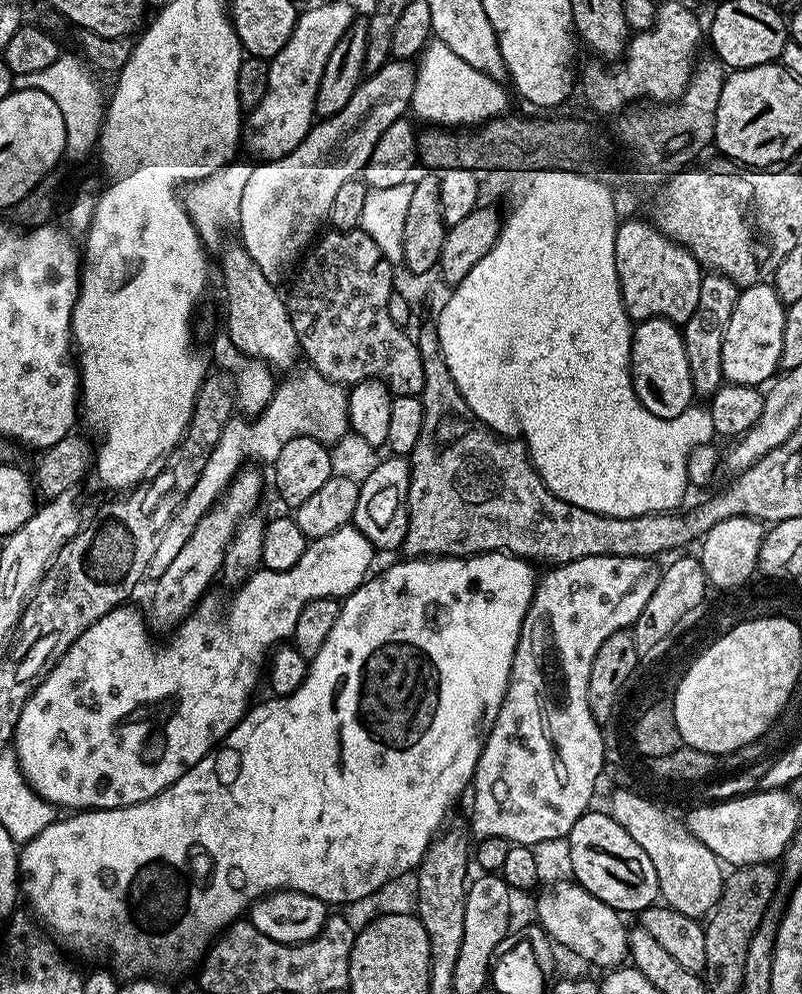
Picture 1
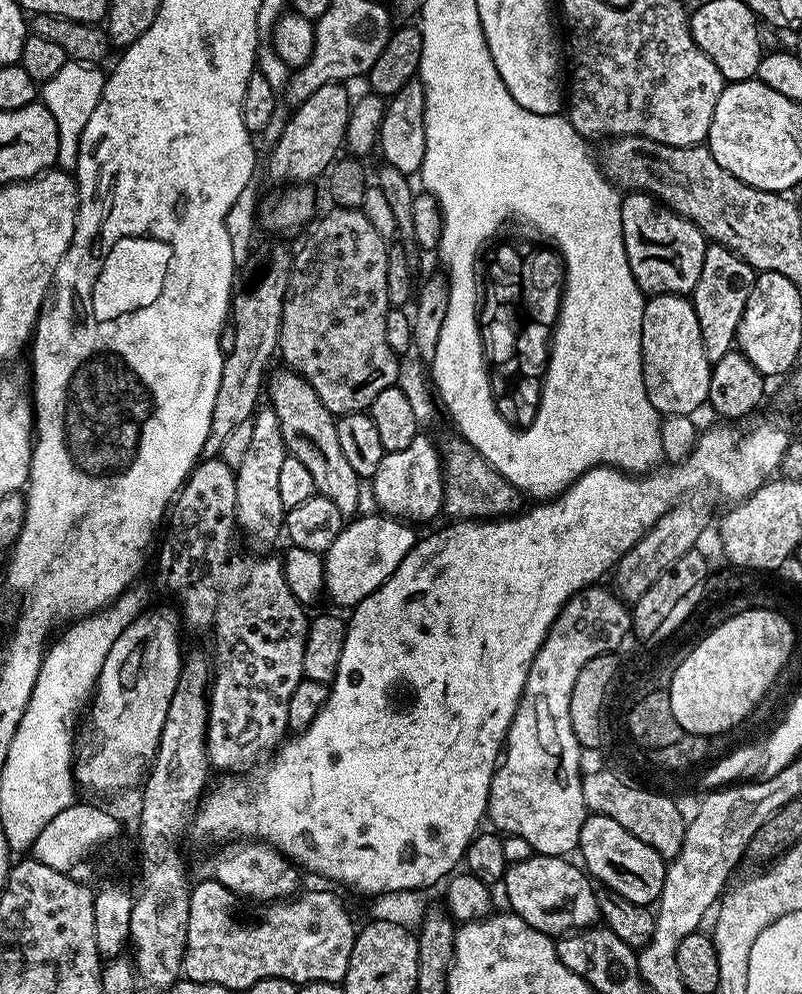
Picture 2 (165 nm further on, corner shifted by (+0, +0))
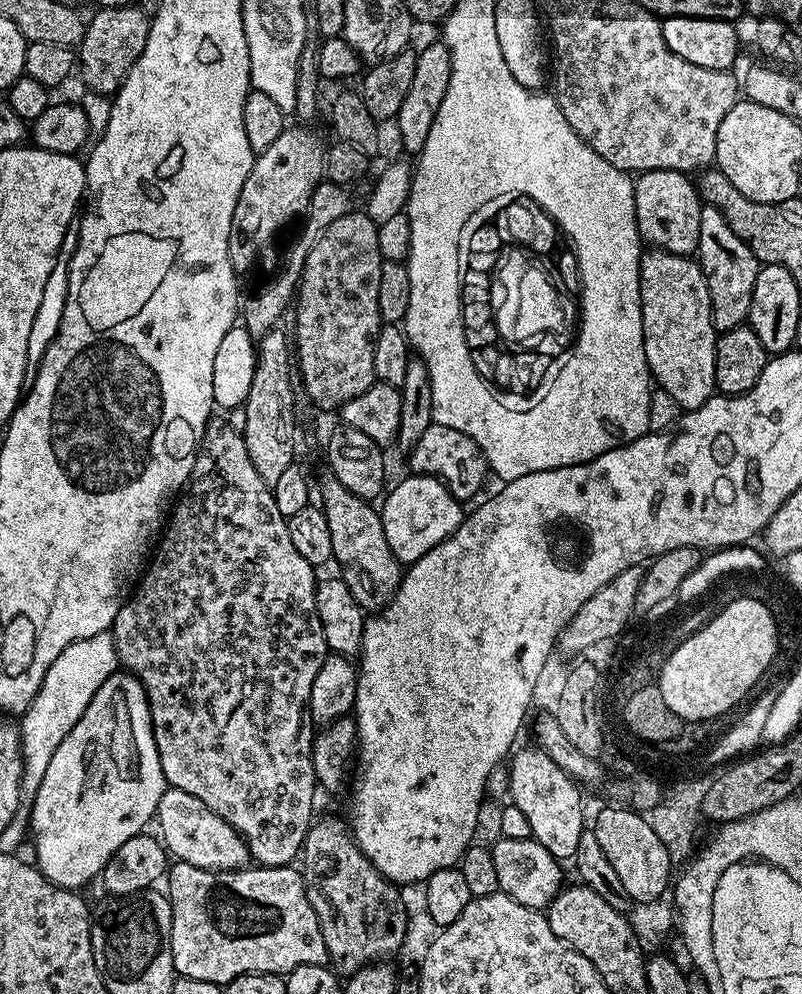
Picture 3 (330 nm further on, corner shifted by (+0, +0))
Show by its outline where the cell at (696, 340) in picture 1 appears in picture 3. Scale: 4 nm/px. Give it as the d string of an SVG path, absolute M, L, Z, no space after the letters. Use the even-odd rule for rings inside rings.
M701 207L702 226L698 226L698 263L708 278L710 306L712 307L712 325L717 333L734 330L745 323L754 294L754 282L762 267L759 258L730 230L730 222L722 218L717 208Z

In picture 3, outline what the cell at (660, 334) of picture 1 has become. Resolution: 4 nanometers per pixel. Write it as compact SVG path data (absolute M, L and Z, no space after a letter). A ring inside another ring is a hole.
M660 248L645 251L640 257L640 305L644 323L644 349L648 370L659 391L670 394L682 410L702 406L716 392L714 354L717 331L712 325L712 307L708 278L692 256L663 252Z

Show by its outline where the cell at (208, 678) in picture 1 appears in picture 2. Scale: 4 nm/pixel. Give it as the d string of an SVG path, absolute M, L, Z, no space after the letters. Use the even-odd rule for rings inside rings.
M375 514L376 516L357 515L345 523L344 528L334 538L334 542L323 553L324 557L324 592L336 604L341 604L345 610L360 604L410 554L416 545L418 533L411 523L405 522L395 516Z

